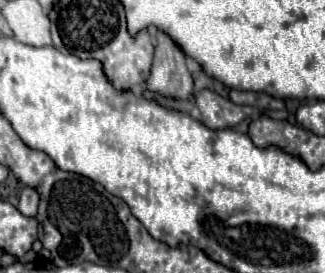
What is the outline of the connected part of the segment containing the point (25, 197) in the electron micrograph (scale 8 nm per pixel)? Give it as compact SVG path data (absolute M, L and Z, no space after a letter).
M24 188L20 192L20 198L18 198L18 210L24 214L24 216L36 216L36 210L38 210L38 194L34 188Z

